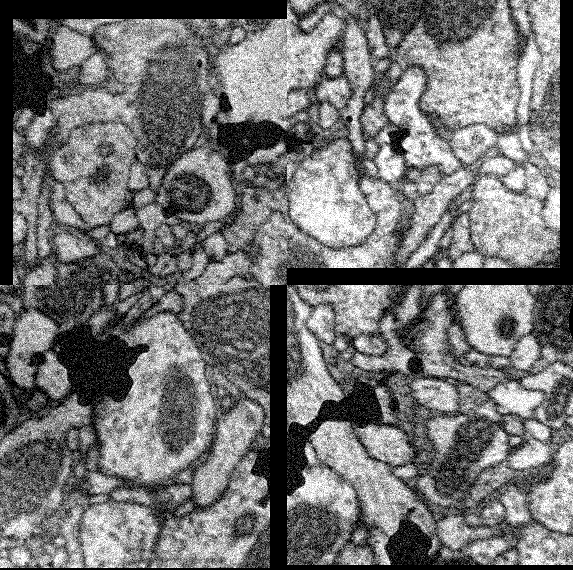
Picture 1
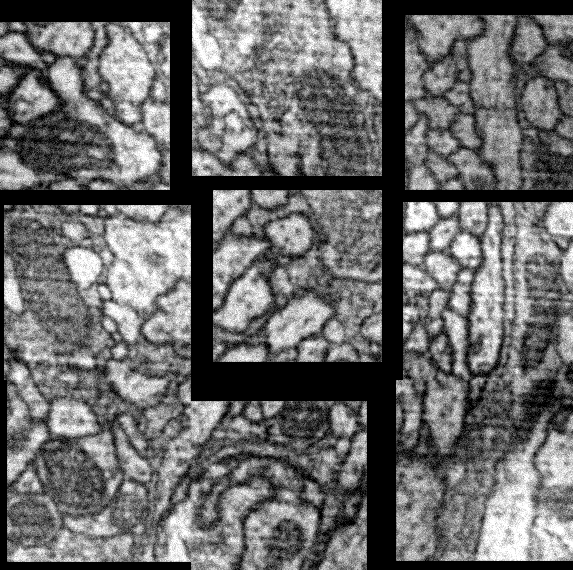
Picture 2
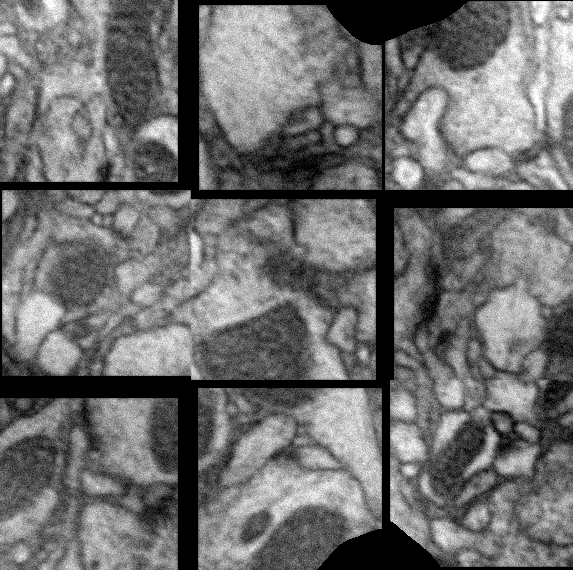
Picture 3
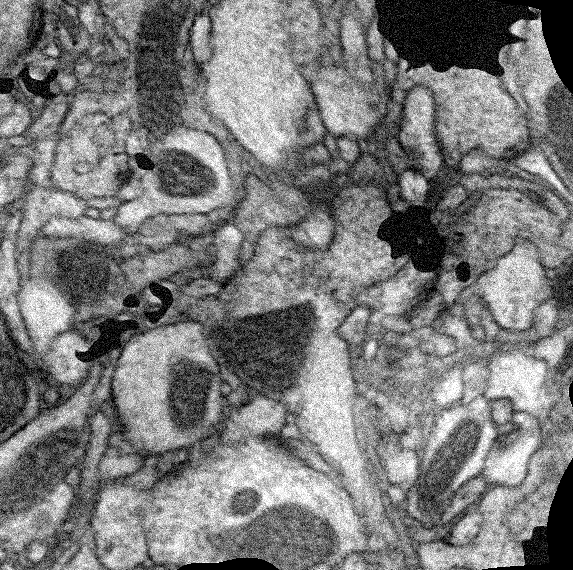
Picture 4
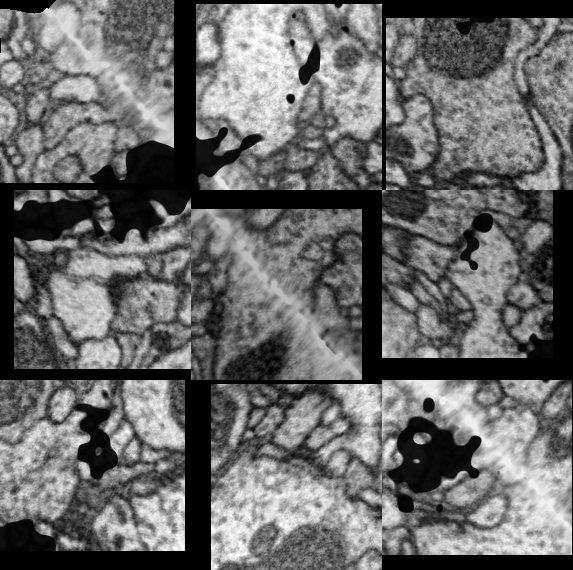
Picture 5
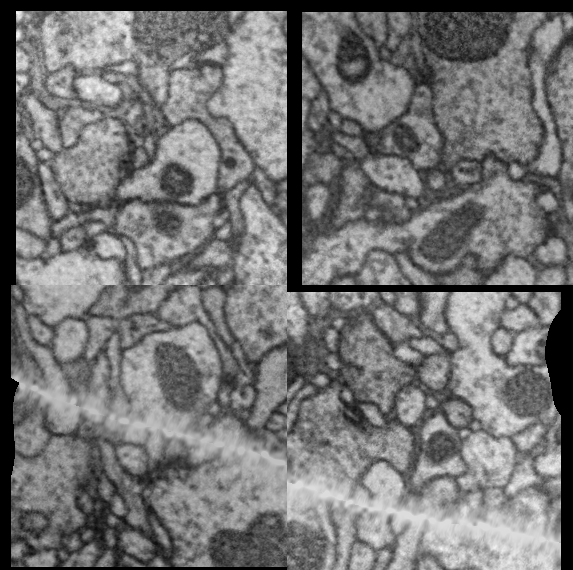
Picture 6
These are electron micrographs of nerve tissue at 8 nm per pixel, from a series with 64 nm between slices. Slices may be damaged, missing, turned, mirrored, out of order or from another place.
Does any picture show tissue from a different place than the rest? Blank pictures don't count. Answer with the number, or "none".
2

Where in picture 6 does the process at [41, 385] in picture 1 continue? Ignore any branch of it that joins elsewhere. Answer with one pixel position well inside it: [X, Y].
[72, 336]

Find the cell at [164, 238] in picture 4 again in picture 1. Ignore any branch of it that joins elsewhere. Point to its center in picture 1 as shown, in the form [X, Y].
[165, 240]

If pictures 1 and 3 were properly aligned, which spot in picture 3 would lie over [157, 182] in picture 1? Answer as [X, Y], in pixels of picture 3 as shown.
[129, 155]

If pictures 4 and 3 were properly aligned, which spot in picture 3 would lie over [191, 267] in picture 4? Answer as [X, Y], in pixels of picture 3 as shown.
[172, 268]

